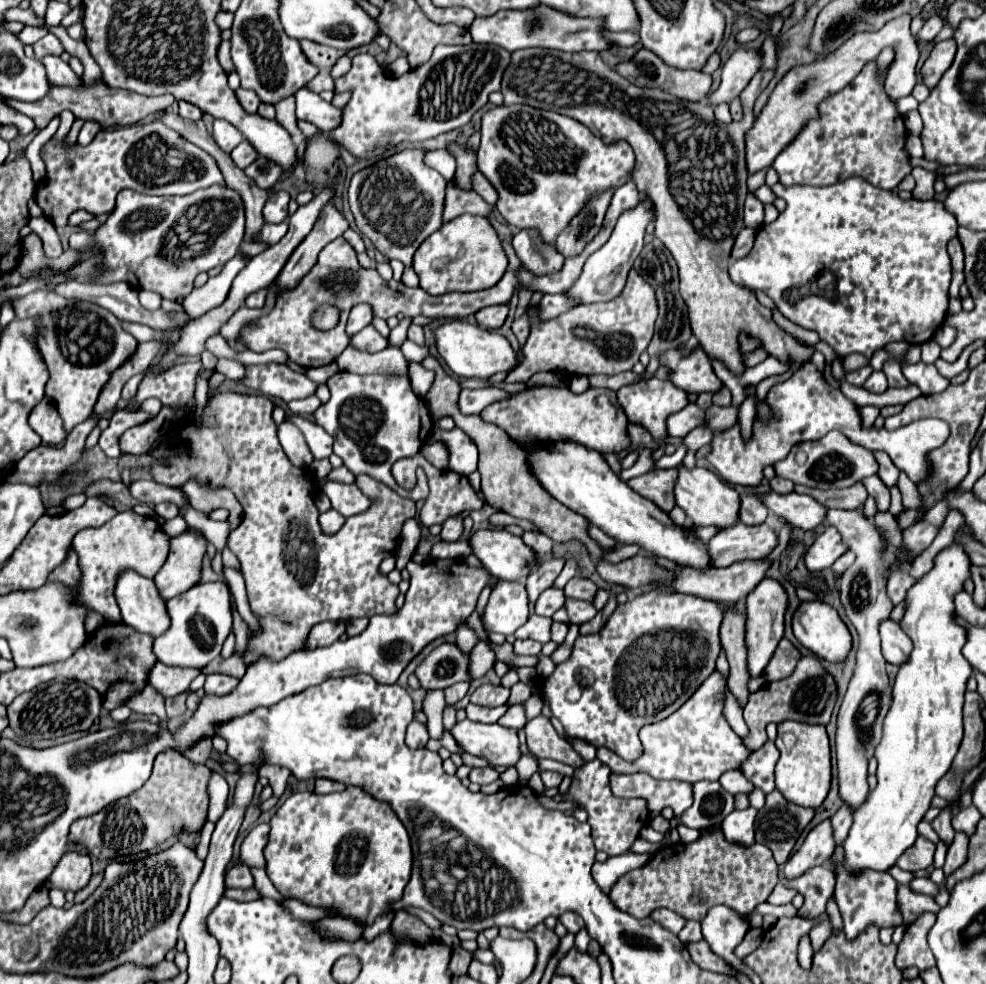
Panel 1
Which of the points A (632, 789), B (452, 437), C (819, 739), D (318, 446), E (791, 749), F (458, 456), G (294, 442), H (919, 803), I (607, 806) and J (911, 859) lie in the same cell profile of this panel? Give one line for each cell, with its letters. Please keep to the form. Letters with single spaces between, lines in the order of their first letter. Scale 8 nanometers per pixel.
A
B F
C E
D
G
H
I
J

